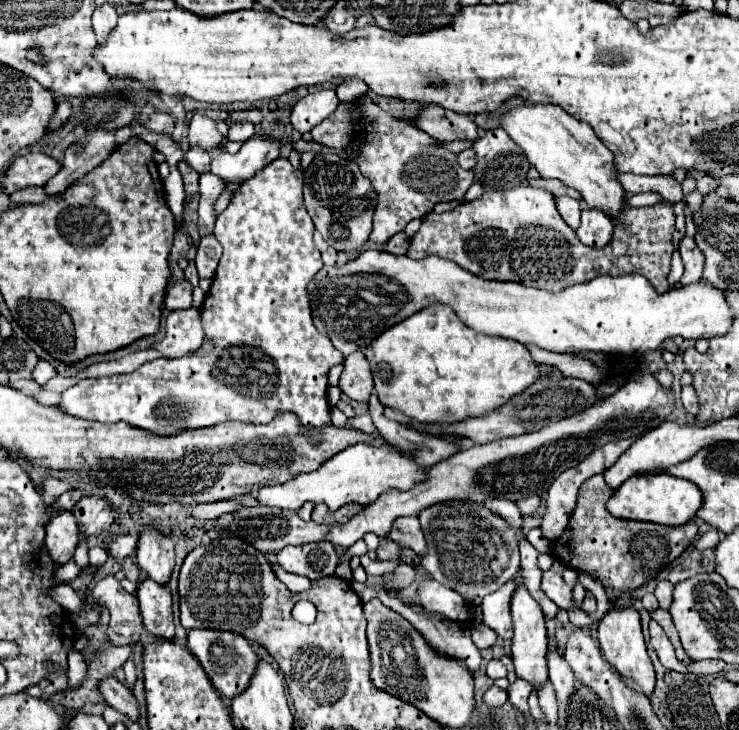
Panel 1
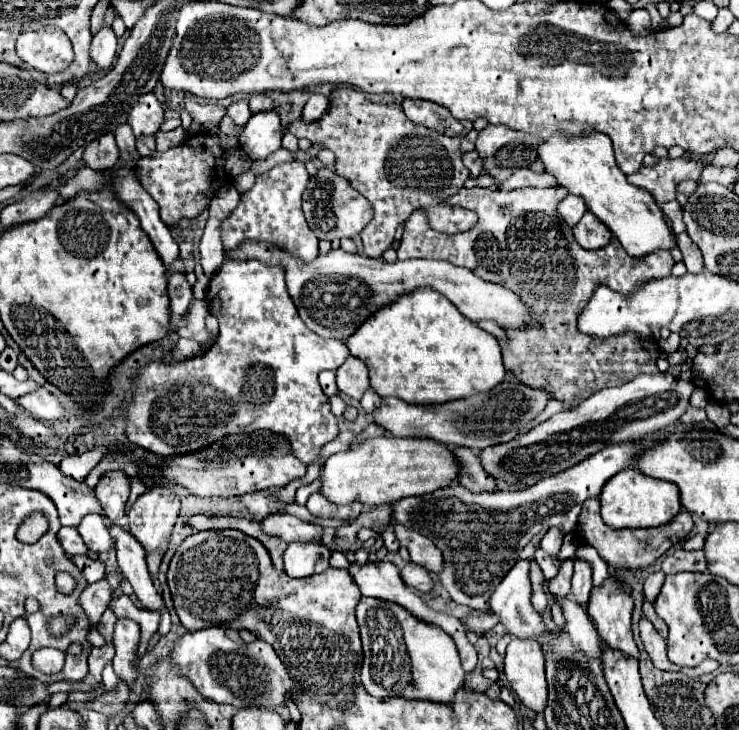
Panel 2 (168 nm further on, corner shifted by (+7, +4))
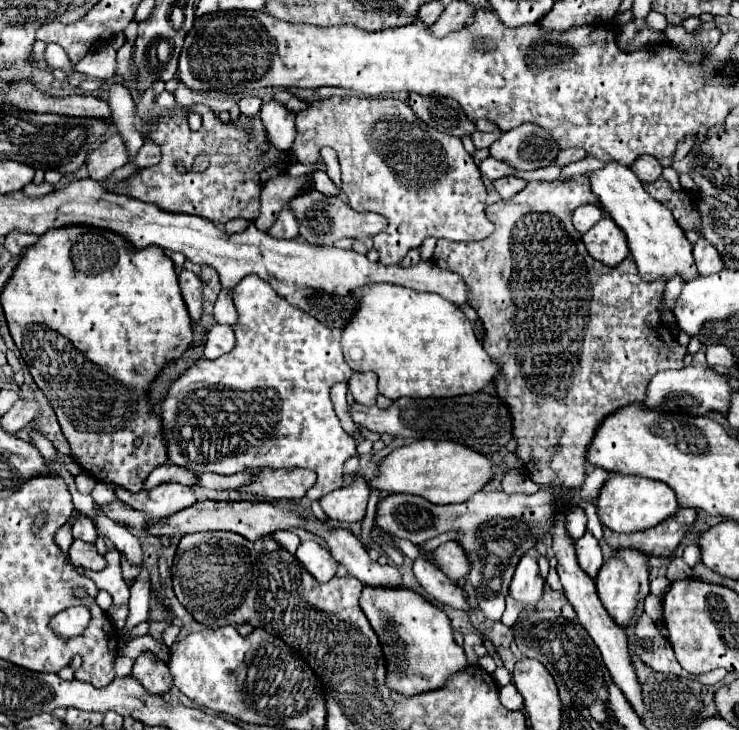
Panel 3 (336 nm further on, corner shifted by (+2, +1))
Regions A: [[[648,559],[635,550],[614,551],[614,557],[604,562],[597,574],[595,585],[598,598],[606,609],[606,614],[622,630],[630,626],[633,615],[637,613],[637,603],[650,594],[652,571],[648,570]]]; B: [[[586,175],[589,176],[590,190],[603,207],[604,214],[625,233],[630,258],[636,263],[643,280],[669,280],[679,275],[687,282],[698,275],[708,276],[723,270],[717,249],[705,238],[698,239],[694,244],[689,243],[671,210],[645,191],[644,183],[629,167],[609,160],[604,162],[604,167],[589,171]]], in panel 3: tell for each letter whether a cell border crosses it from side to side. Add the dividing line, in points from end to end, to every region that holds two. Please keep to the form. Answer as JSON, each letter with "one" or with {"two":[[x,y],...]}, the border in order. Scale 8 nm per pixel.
{"A":"one","B":{"two":[[692,244],[691,254],[698,274]]}}

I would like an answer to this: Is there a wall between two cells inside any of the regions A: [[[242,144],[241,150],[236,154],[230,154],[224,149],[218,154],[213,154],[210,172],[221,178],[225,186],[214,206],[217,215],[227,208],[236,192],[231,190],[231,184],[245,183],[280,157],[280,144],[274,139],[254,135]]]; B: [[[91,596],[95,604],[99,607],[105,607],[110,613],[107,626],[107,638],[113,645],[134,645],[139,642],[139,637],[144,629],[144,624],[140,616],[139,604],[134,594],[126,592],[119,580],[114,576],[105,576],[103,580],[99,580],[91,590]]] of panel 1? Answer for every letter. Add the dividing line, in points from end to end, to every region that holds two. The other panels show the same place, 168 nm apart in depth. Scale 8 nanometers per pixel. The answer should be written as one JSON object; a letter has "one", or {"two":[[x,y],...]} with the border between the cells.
{"A":"one","B":"one"}

